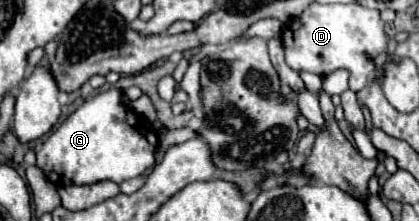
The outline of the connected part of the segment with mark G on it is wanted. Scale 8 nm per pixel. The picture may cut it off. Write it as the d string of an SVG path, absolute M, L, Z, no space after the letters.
M111 87L103 93L97 93L89 97L81 107L77 107L63 123L57 125L57 129L51 131L51 135L45 139L37 153L37 167L45 173L45 177L55 185L89 185L101 179L111 179L115 183L121 183L123 179L133 179L143 175L147 169L155 165L155 149L159 145L157 131L141 119L137 113L133 113L127 105L121 101L121 91L117 87Z

